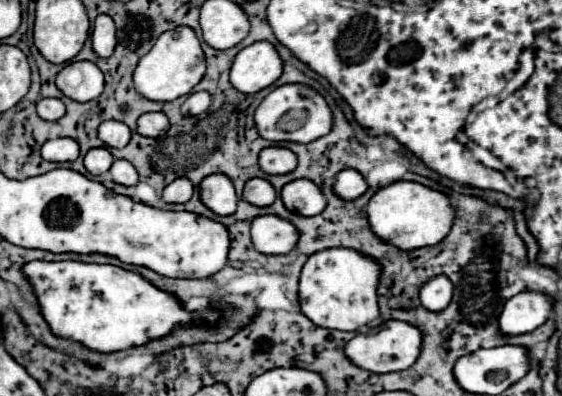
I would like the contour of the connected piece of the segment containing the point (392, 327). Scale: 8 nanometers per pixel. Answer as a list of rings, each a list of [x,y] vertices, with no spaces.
[[[385,321],[371,333],[359,333],[345,345],[345,355],[359,367],[373,373],[391,373],[411,367],[421,353],[421,329],[403,321]]]

